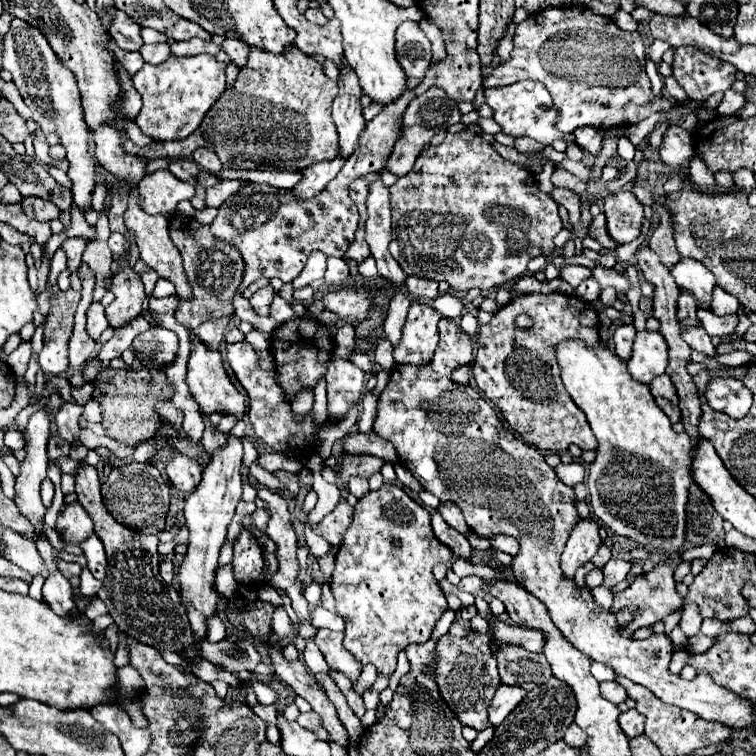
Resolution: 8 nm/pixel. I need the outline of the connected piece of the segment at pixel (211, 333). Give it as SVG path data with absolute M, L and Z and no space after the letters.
M234 312L228 314L228 316L216 318L216 320L208 320L208 322L200 324L198 328L194 328L194 332L200 340L204 340L204 344L208 344L208 348L218 348L220 342L224 340L226 328L232 320L234 320Z

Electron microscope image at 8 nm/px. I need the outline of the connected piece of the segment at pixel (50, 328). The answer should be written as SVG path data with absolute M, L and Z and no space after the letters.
M66 290L50 298L50 314L44 326L44 348L40 352L40 368L44 374L62 374L68 368L68 338L74 328L74 312L80 294Z

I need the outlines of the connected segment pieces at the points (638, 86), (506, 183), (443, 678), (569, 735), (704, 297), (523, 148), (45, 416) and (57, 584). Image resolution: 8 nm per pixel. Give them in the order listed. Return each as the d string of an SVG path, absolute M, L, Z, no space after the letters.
M562 6L534 12L524 22L520 22L514 36L512 58L506 64L500 64L492 74L484 76L482 84L486 88L498 88L520 80L542 82L550 92L556 108L560 110L560 120L556 126L562 132L574 132L578 126L630 126L638 124L652 112L662 112L668 108L668 102L664 98L652 102L650 78L646 76L644 66L644 40L638 32L626 32L618 28L612 18L592 14L586 6Z
M464 128L456 134L446 134L444 142L438 144L438 146L430 146L428 150L424 150L414 168L398 178L396 184L390 186L390 206L392 206L392 242L390 242L390 254L392 258L400 264L400 268L408 274L408 276L418 276L418 278L424 278L424 280L436 280L436 282L442 282L446 280L450 284L450 288L454 292L466 292L470 288L480 288L482 294L488 294L490 288L500 288L504 284L508 284L510 280L518 278L520 274L526 272L526 264L530 258L534 256L546 256L548 260L552 258L552 252L554 252L554 236L562 230L562 220L558 216L558 204L544 192L538 190L538 184L536 184L536 178L534 174L526 168L526 166L520 166L520 164L514 164L514 162L508 162L504 160L494 148L490 142L486 142L484 138L476 136L470 128Z
M470 632L466 638L444 634L436 642L436 666L430 672L436 676L442 698L464 726L470 726L474 730L484 730L490 726L488 706L496 688L500 686L500 678L496 662L488 652L488 636L476 632Z
M570 724L568 730L566 730L564 740L570 742L570 744L574 744L574 746L584 746L586 744L586 734L576 724Z
M682 258L670 268L670 274L674 276L676 284L686 292L690 292L698 302L710 304L716 278L712 276L712 272L708 272L708 268L704 268L704 264L700 264L698 260Z
M519 137L515 140L515 148L523 154L528 152L537 152L541 151L544 146L541 143L529 138L529 137Z
M52 392L52 394L46 398L46 404L44 404L38 412L34 412L34 414L30 416L30 420L28 420L28 424L26 424L26 430L24 430L24 440L26 440L24 450L26 450L26 456L24 456L24 460L20 462L20 474L18 474L18 478L16 478L16 498L14 498L16 506L20 508L20 512L34 524L36 532L42 534L42 538L36 542L36 546L40 548L40 554L44 556L44 562L48 564L48 568L52 568L52 556L58 556L58 552L50 546L50 542L46 540L44 530L42 530L42 518L44 518L46 508L44 508L44 504L42 504L42 500L40 500L40 482L46 478L46 468L48 468L48 462L50 462L48 450L46 450L46 442L48 442L48 436L50 436L50 414L52 414L54 410L58 410L58 408L62 406L62 402L64 402L62 396L56 394L56 392Z
M52 572L52 576L44 582L42 592L44 592L44 602L50 604L50 608L62 618L74 618L80 612L74 602L72 586L68 580L64 580L64 576L60 576L60 572Z

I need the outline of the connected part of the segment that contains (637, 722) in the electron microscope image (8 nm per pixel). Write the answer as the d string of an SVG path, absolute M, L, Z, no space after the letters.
M628 710L624 712L620 718L620 728L624 730L624 734L628 738L636 738L640 734L644 734L644 716L638 712L638 710Z

